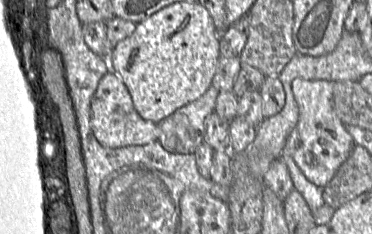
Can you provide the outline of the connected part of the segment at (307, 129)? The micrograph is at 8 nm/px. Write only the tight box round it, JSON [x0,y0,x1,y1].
[292,78,355,188]

